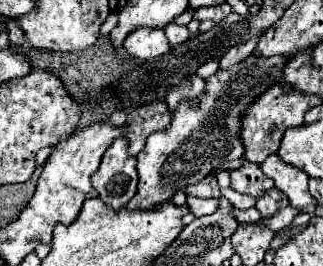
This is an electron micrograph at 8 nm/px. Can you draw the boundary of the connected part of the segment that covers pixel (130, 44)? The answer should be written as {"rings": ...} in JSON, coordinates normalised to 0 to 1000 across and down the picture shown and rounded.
{"rings":[[[430,102],[424,117],[412,117],[387,147],[381,177],[393,184],[399,207],[424,222],[467,222],[523,192],[523,162],[505,109],[461,109],[461,102]]]}

